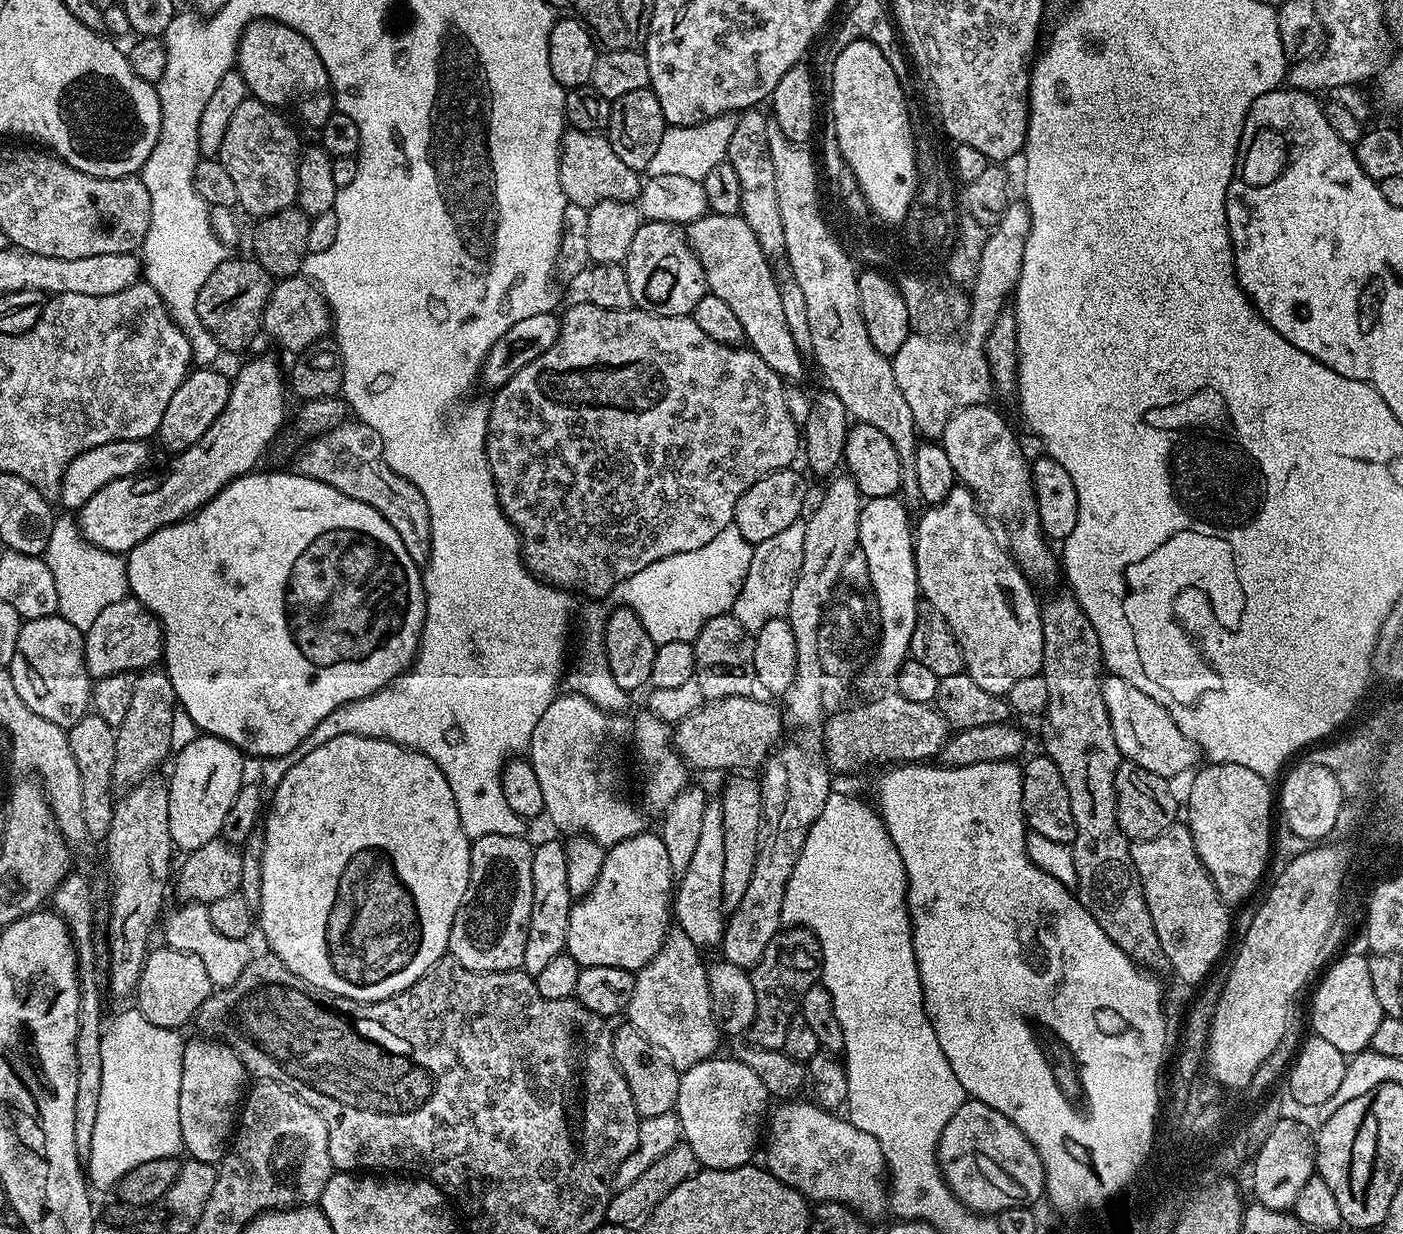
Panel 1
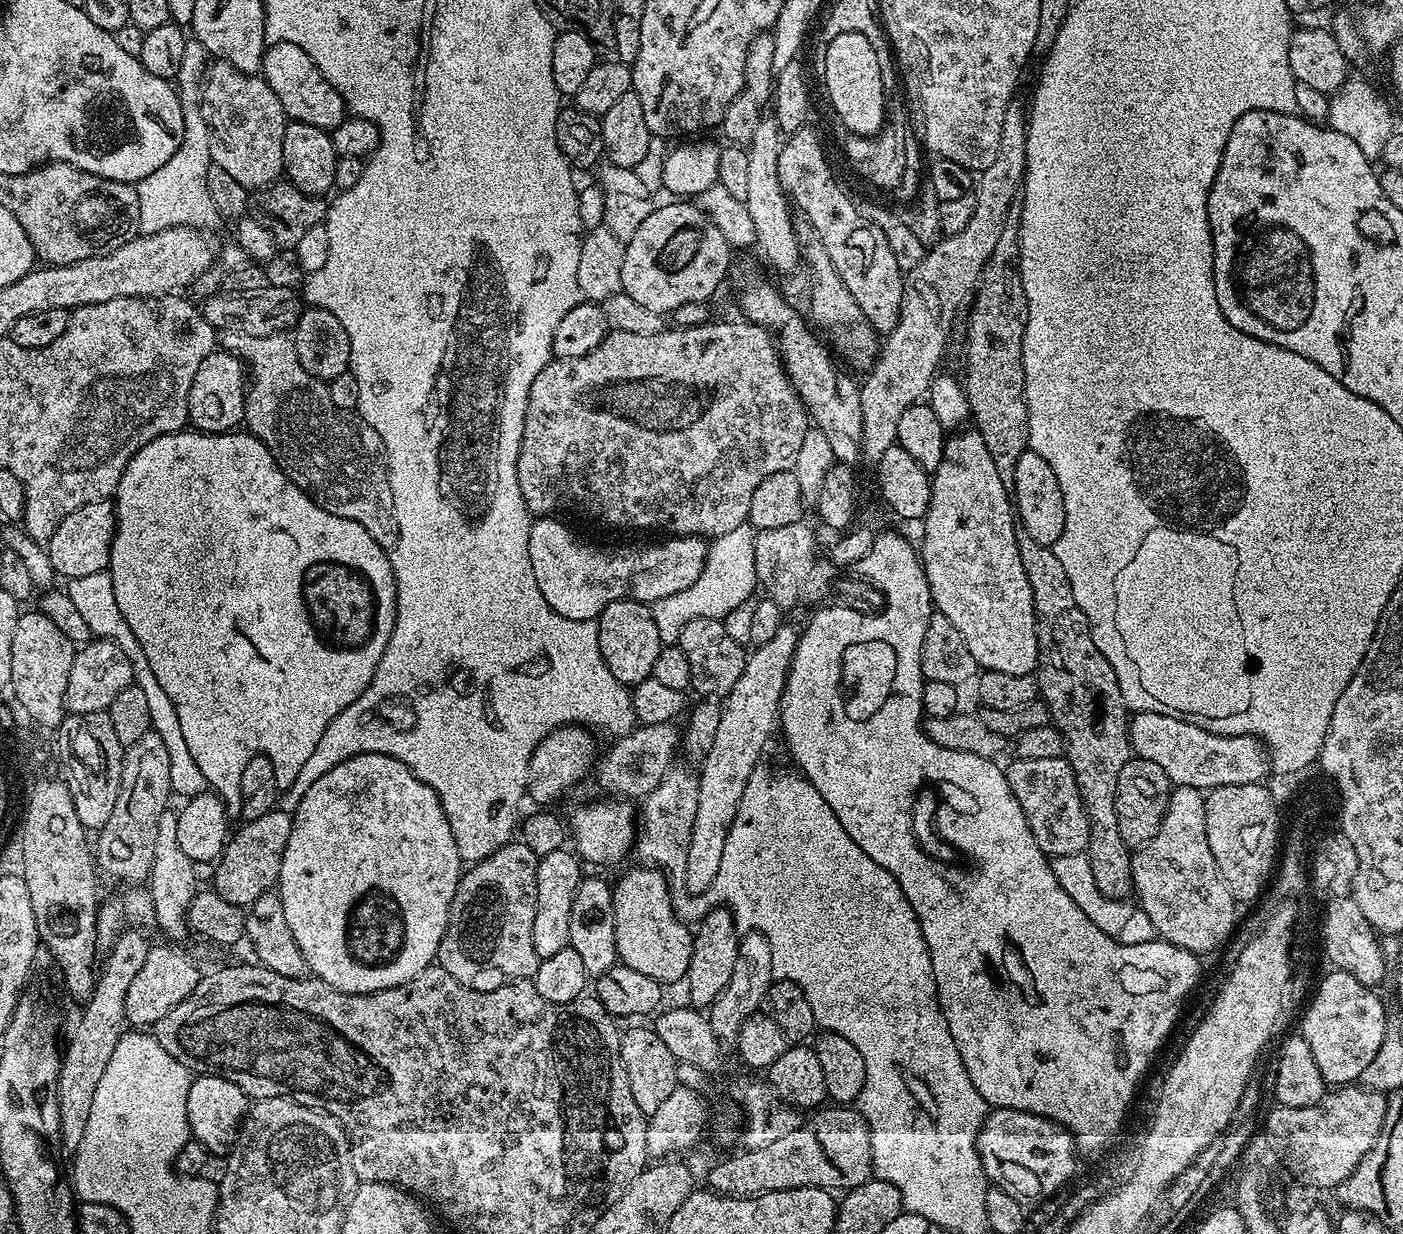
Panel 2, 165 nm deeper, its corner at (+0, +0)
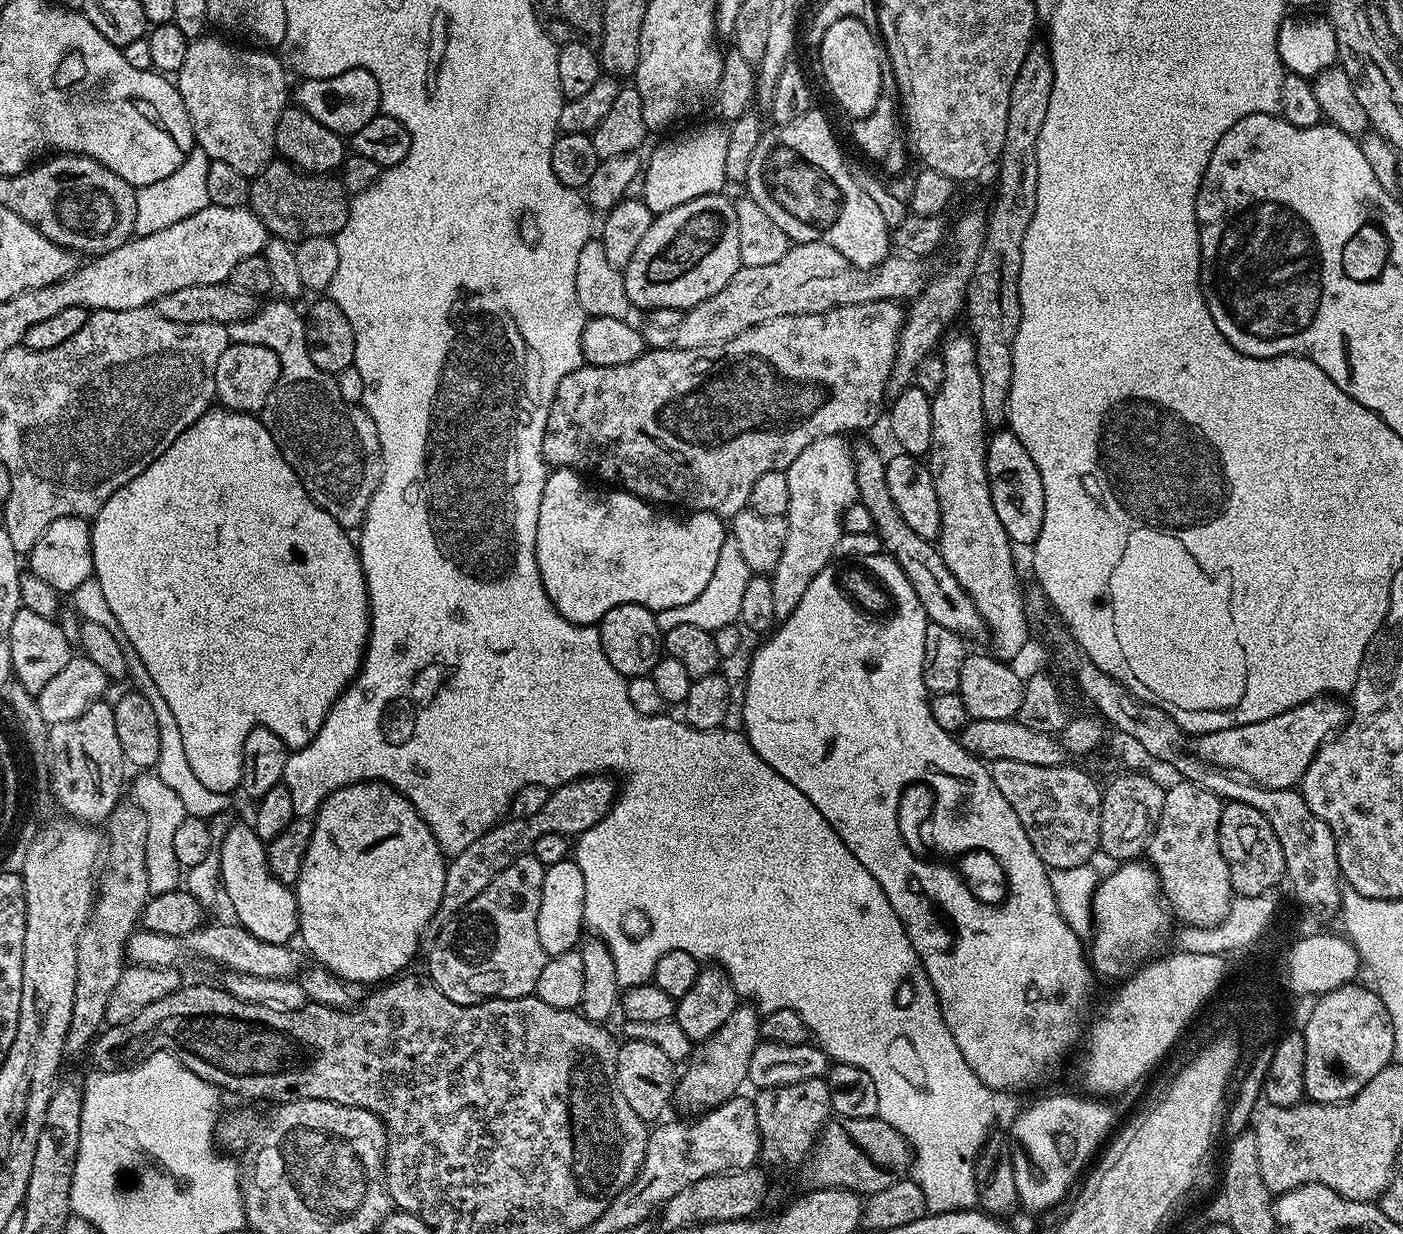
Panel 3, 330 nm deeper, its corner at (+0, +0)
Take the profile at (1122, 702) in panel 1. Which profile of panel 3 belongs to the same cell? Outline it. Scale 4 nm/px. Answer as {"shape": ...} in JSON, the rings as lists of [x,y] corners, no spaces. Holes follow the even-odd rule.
{"shape":[[[1317,698],[1300,704],[1296,708],[1286,710],[1282,714],[1274,714],[1274,718],[1243,724],[1237,728],[1227,728],[1217,732],[1201,732],[1190,745],[1191,751],[1200,760],[1205,760],[1209,766],[1223,768],[1247,778],[1254,784],[1261,784],[1263,788],[1296,788],[1303,780],[1310,762],[1318,754],[1318,750],[1325,742],[1348,723],[1350,708],[1340,698]]]}

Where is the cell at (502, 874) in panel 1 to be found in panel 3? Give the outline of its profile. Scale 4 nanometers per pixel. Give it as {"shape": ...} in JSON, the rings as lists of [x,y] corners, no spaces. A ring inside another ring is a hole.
{"shape":[[[531,854],[518,857],[506,870],[502,870],[449,924],[435,933],[436,941],[428,952],[428,972],[435,984],[450,1002],[481,1004],[484,1000],[497,998],[522,998],[535,993],[538,974],[549,956],[538,942],[538,906],[542,906],[542,878],[545,865]]]}

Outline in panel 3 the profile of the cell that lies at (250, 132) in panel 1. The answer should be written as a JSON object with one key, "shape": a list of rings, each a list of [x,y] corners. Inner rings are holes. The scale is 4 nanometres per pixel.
{"shape":[[[205,34],[189,43],[186,59],[174,76],[190,118],[195,147],[201,148],[209,161],[226,162],[226,166],[234,166],[249,178],[277,155],[278,118],[290,104],[289,73],[284,61],[271,51],[261,51],[239,48]]]}

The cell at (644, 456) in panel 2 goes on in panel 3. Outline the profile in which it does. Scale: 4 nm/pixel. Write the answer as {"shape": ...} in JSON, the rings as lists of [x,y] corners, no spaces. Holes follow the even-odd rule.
{"shape":[[[895,300],[847,304],[818,314],[794,314],[774,318],[769,324],[760,324],[738,334],[738,338],[730,338],[730,342],[702,346],[698,350],[654,348],[645,350],[641,356],[634,358],[634,362],[626,362],[622,366],[584,364],[578,370],[566,374],[562,382],[558,382],[542,442],[544,463],[552,468],[573,468],[581,474],[593,472],[604,480],[613,480],[617,489],[634,494],[639,500],[651,502],[656,506],[677,504],[680,508],[688,508],[684,510],[713,512],[721,518],[737,516],[748,508],[750,490],[754,490],[754,482],[758,482],[762,474],[787,470],[794,458],[798,458],[798,454],[802,454],[802,450],[810,446],[810,442],[827,436],[849,434],[848,432],[856,432],[859,428],[872,428],[879,420],[881,423],[886,412],[884,396],[889,395],[888,379],[896,361],[900,332],[904,329],[905,319],[905,309]]]}

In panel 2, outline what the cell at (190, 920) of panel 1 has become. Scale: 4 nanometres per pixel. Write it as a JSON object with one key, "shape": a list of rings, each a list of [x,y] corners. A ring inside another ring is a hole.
{"shape":[[[172,810],[164,811],[161,816],[161,825],[158,826],[158,838],[155,839],[154,858],[151,875],[148,877],[147,887],[152,887],[150,895],[151,904],[156,915],[155,925],[162,928],[166,935],[180,940],[184,935],[189,935],[188,907],[198,891],[196,885],[197,865],[182,851],[178,842],[176,829],[177,813]]]}

